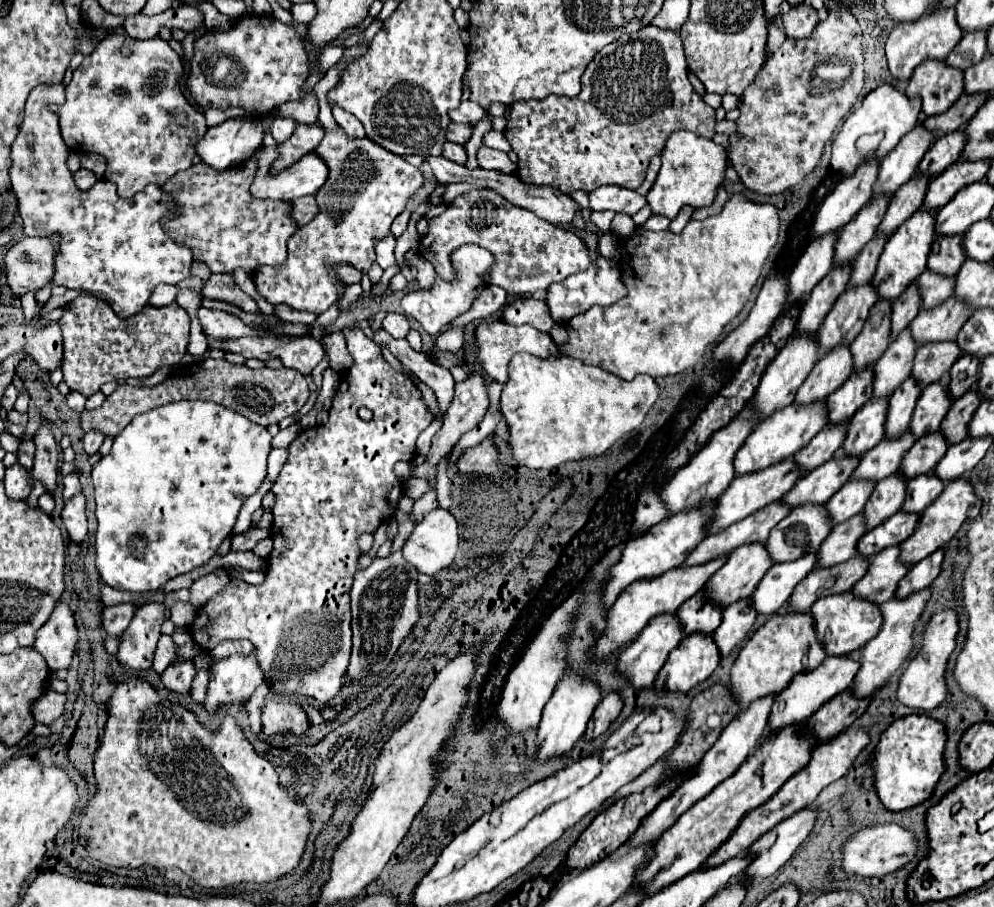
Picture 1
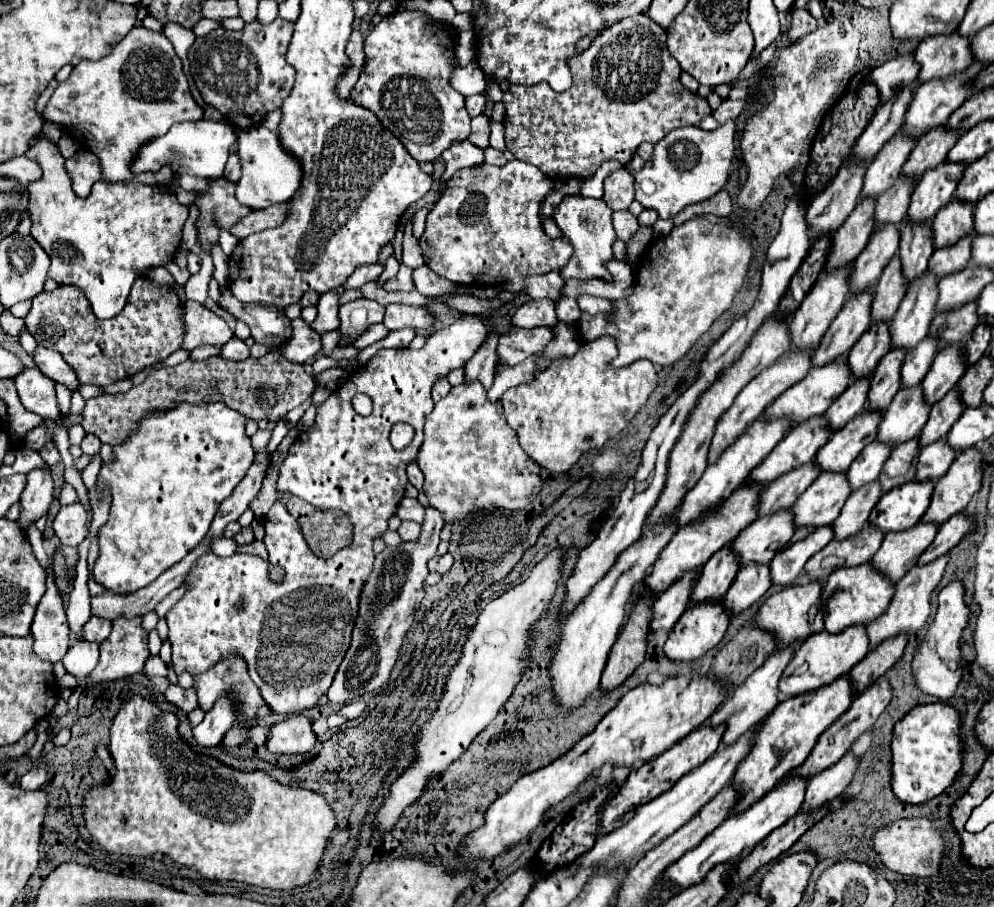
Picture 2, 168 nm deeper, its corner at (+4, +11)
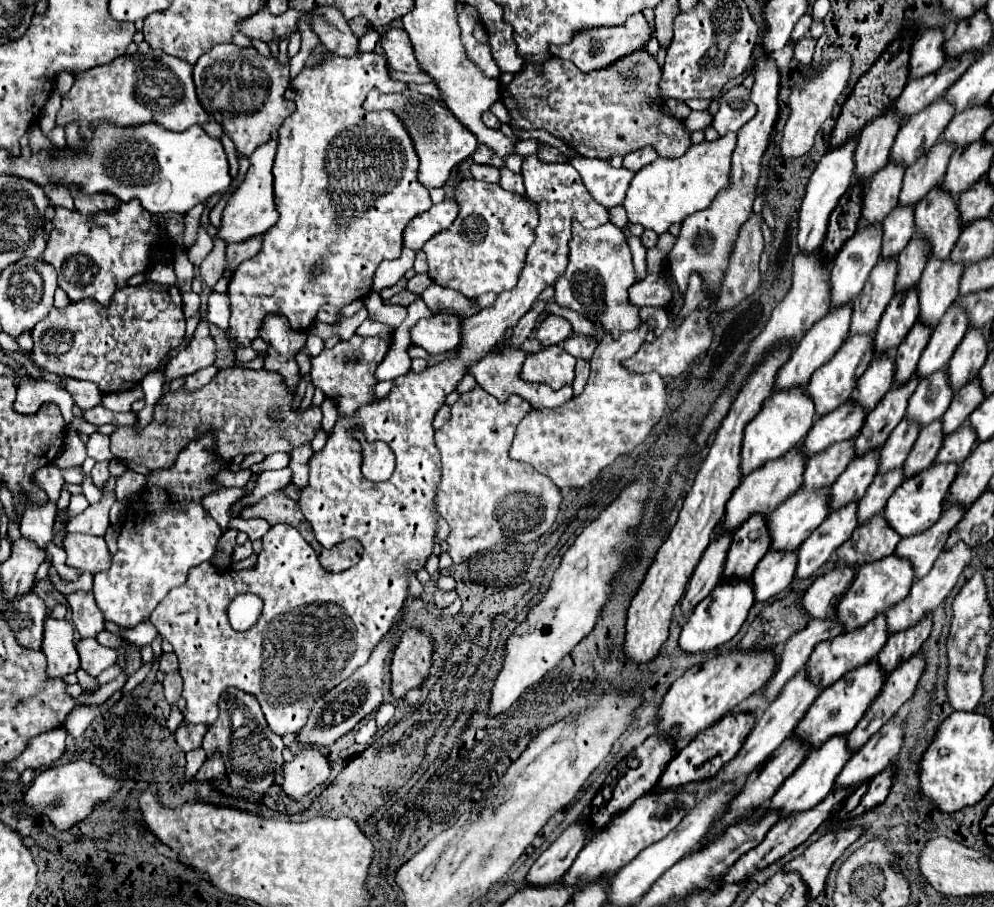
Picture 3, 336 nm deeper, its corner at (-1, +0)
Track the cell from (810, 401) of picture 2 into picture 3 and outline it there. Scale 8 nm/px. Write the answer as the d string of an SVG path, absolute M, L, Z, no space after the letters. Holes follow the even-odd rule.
M848 336L842 348L834 354L834 358L826 366L818 368L818 372L814 372L810 384L806 386L806 392L816 408L816 416L826 416L836 408L840 408L842 404L846 404L858 378L866 372L870 362L872 362L872 336Z

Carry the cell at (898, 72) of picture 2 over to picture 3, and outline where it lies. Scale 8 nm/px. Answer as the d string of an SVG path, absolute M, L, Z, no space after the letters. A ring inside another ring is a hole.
M928 30L924 32L910 50L910 78L922 78L944 64L944 36L942 30Z

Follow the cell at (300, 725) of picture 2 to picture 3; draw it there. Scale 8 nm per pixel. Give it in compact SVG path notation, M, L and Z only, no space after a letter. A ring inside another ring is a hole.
M302 748L298 754L292 756L290 762L284 764L284 784L282 790L286 796L300 800L304 798L314 786L324 784L330 776L330 764L318 748Z

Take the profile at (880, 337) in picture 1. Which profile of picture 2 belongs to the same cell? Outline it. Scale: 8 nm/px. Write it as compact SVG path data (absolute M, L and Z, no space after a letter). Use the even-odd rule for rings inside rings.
M893 255L875 287L875 299L871 309L873 321L891 321L905 293L907 293L907 279L901 271L901 259L899 255Z

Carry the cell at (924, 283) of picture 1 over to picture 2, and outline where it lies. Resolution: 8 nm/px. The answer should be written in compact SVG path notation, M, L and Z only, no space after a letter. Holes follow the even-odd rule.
M971 231L969 235L961 237L957 243L937 249L929 261L929 271L935 273L937 277L945 277L959 269L965 269L971 261L971 241L975 235L977 231Z

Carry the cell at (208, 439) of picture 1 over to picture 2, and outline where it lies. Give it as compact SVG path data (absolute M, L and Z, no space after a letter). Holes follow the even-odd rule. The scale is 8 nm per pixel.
M211 403L211 405L177 405L175 409L167 411L167 413L153 413L149 417L145 417L141 421L141 427L137 433L131 433L131 437L121 445L121 447L113 447L113 455L115 455L115 461L109 463L109 465L103 465L101 467L101 473L97 477L97 487L103 489L103 487L109 487L111 489L111 495L113 495L113 503L111 503L111 515L109 515L109 521L101 527L99 531L99 557L93 565L93 579L103 585L105 589L113 591L113 593L119 593L119 595L131 595L143 587L147 587L149 583L153 583L163 571L167 571L169 567L173 567L175 563L179 563L191 549L195 549L203 537L207 535L209 527L211 527L211 521L221 505L221 501L225 501L233 489L239 485L239 481L245 477L249 465L253 463L255 459L255 451L251 447L251 439L245 435L245 423L247 419L241 417L241 413L233 411L233 409L227 409L225 403Z

